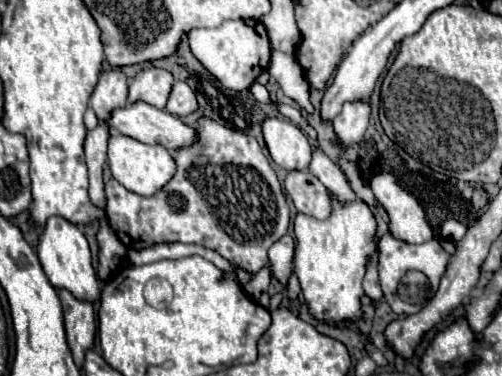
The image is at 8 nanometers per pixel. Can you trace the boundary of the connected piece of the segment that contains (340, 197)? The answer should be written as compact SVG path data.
M313 152L313 160L309 164L309 172L313 176L317 176L329 192L333 192L333 196L335 196L335 200L339 204L347 206L351 200L355 200L355 192L347 184L343 172L323 152Z

